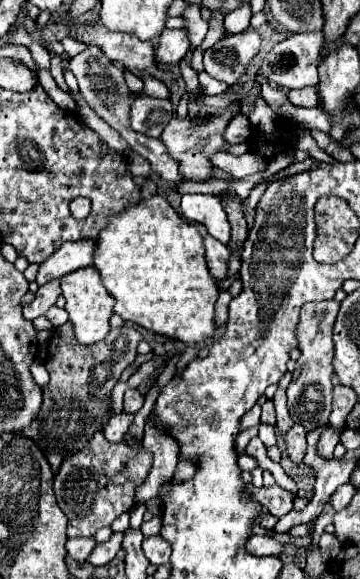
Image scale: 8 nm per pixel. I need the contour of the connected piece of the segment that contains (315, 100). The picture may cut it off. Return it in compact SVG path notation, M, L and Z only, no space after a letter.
M315 87L289 91L287 97L289 97L289 101L291 101L295 107L319 107L319 97L317 97Z

